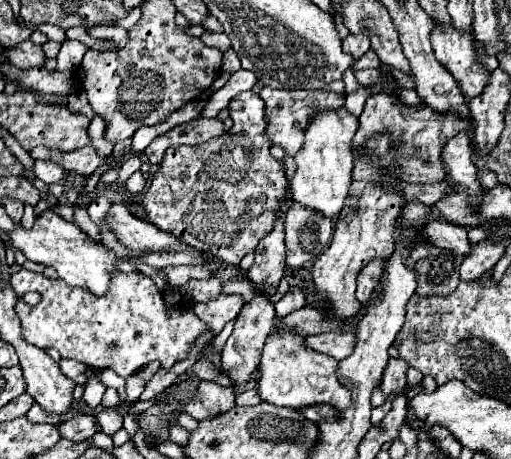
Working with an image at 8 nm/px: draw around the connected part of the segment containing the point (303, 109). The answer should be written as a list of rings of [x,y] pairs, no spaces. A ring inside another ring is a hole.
[[[264,86],[260,90],[260,98],[266,102],[266,136],[272,144],[284,148],[284,160],[282,160],[286,168],[284,172],[286,172],[286,180],[292,180],[292,176],[296,174],[294,158],[302,150],[304,132],[312,116],[326,110],[340,110],[342,104],[346,102],[346,96],[336,92],[324,92],[324,90],[272,90]]]

